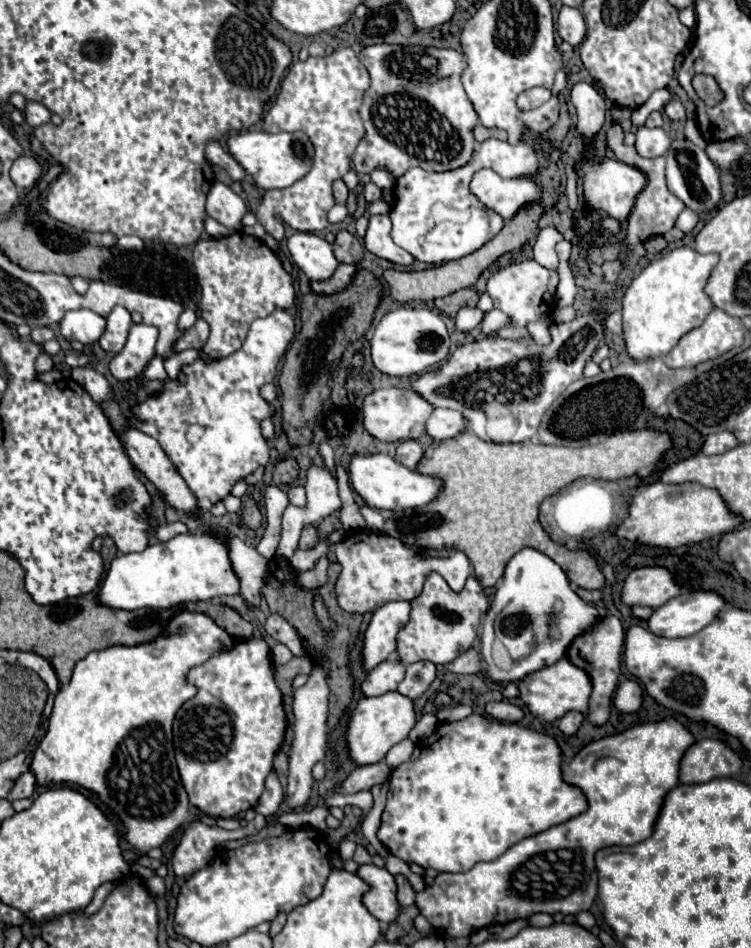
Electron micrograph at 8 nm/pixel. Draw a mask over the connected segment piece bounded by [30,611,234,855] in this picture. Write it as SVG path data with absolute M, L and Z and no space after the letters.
M182 611L166 627L164 635L156 641L136 647L108 647L84 657L76 667L70 683L58 691L48 719L48 731L40 741L30 771L36 777L36 787L48 787L54 783L74 783L94 793L102 805L120 821L124 839L134 853L144 855L154 847L160 847L174 831L192 821L216 825L212 817L192 817L188 795L182 787L174 747L172 747L172 721L184 701L196 695L196 687L186 683L186 675L192 667L206 663L212 655L218 655L234 647L234 639L218 627L208 615Z

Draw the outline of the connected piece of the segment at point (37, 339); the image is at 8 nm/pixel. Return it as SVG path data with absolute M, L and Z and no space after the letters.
M36 327L36 329L32 329L30 339L32 339L34 343L42 345L42 343L46 343L46 341L54 339L54 331L52 331L52 329L48 329L48 327Z

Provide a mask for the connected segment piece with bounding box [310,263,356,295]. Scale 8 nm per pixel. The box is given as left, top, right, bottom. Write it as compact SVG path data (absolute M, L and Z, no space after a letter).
M342 263L342 265L338 265L338 269L334 271L334 275L330 279L326 279L326 281L312 281L310 287L316 293L326 293L326 295L338 293L340 289L344 289L350 283L354 273L356 273L356 265L344 265Z

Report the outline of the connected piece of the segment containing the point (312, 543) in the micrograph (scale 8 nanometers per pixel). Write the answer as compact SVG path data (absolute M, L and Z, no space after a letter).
M308 525L308 527L304 527L304 531L302 531L302 535L300 535L298 549L312 549L312 547L316 547L318 541L320 541L318 525Z

